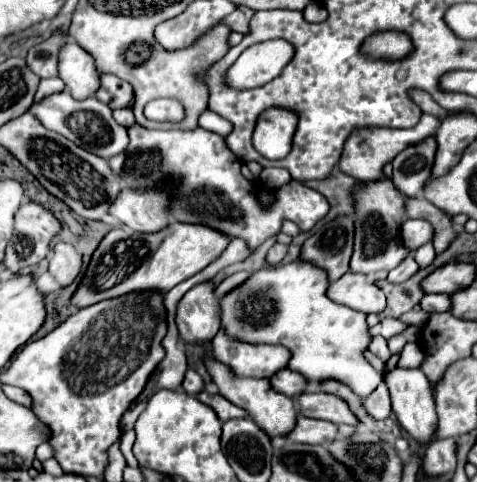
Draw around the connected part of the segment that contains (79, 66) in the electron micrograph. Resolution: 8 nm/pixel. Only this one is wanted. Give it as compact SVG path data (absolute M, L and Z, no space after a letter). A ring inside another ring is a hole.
M70 40L60 50L60 78L66 84L66 90L76 100L92 98L96 90L100 88L100 74L96 70L94 58L88 56L88 52L78 46L74 40Z

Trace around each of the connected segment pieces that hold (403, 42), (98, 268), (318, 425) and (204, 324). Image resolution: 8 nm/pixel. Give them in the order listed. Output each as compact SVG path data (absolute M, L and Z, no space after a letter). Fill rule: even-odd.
M376 32L364 41L361 49L364 53L380 60L390 60L390 58L402 60L408 58L408 52L414 50L414 44L410 42L410 36L404 32Z
M170 222L164 230L154 234L136 234L128 228L114 228L96 248L88 272L78 284L78 292L74 294L72 304L84 308L134 290L168 292L178 282L194 276L210 262L214 262L226 250L228 242L230 236L204 224Z
M298 416L296 428L288 434L288 440L292 442L304 442L304 444L330 444L338 436L338 426L326 420L314 420L306 416Z
M212 282L194 286L184 294L178 304L176 324L184 344L210 344L220 330L218 298L214 296Z

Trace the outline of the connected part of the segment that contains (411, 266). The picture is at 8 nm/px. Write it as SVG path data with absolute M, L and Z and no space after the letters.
M406 258L400 266L396 266L394 270L388 272L388 280L390 280L390 282L404 282L404 280L408 280L416 270L418 270L416 260L414 260L414 258Z

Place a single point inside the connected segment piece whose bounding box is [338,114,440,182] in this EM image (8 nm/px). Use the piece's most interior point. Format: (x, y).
(365, 152)

